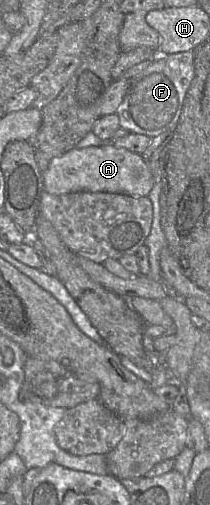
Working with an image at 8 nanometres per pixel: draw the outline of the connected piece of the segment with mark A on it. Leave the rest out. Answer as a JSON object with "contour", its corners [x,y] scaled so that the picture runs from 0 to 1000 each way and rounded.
{"contour":[[[505,283],[486,289],[352,293],[300,307],[262,311],[200,343],[200,350],[214,380],[257,386],[352,380],[510,380],[638,390],[690,390],[710,386],[733,366],[724,341],[671,311],[671,305],[624,301],[590,293],[557,293],[533,283]]]}

